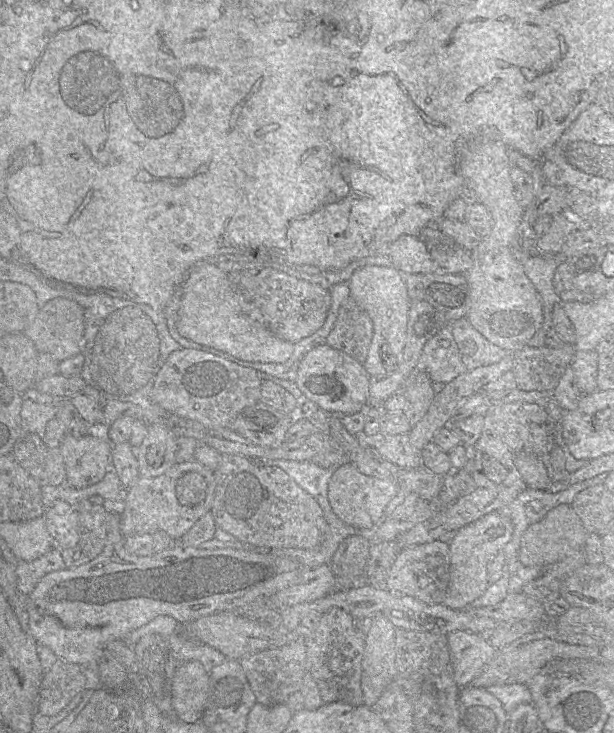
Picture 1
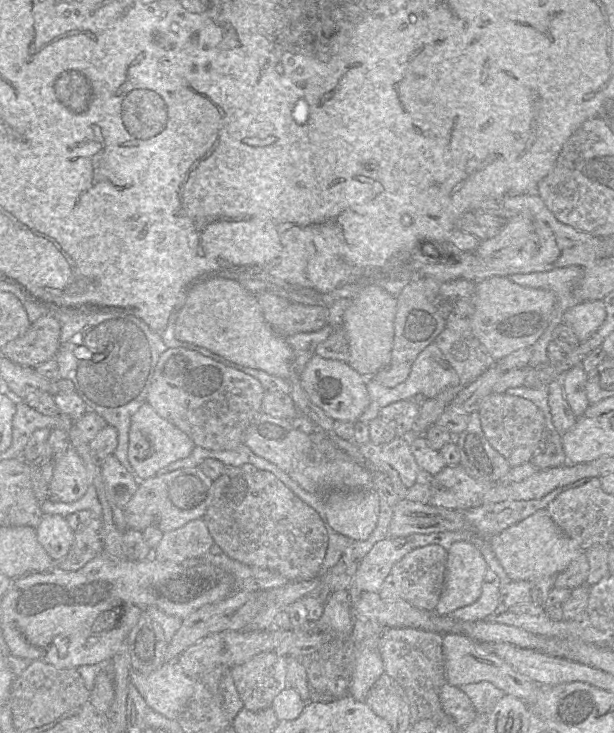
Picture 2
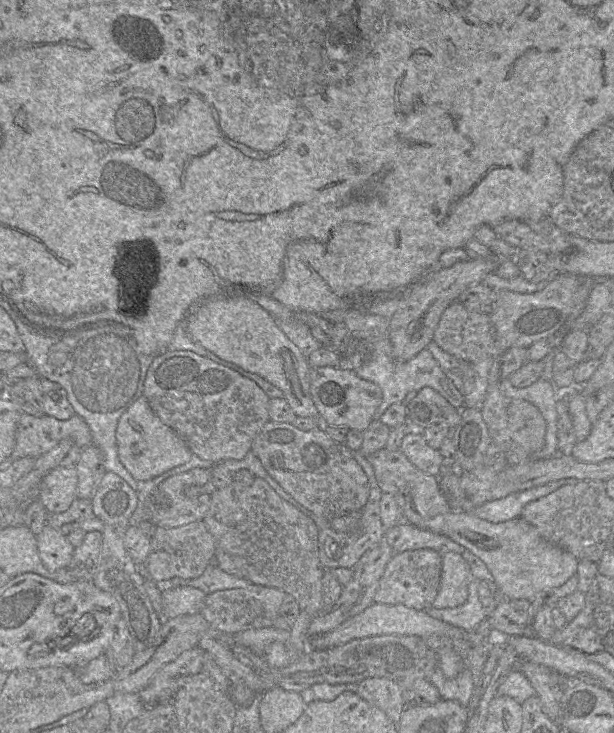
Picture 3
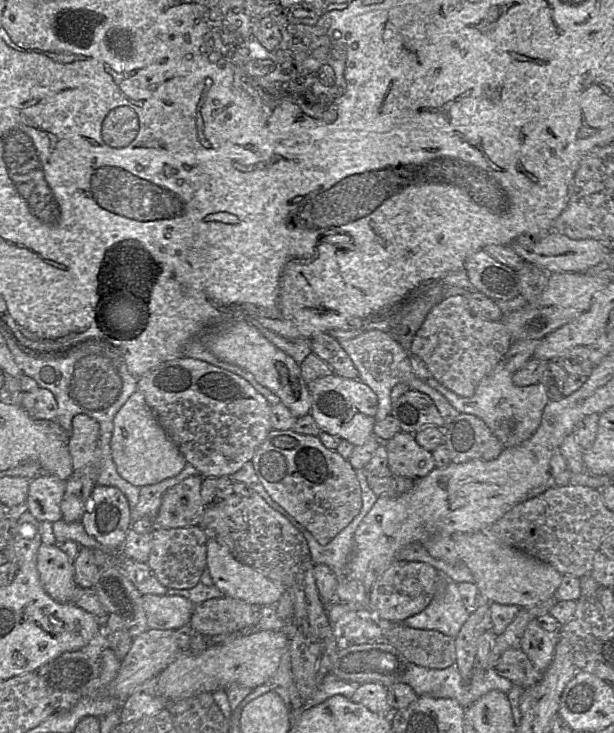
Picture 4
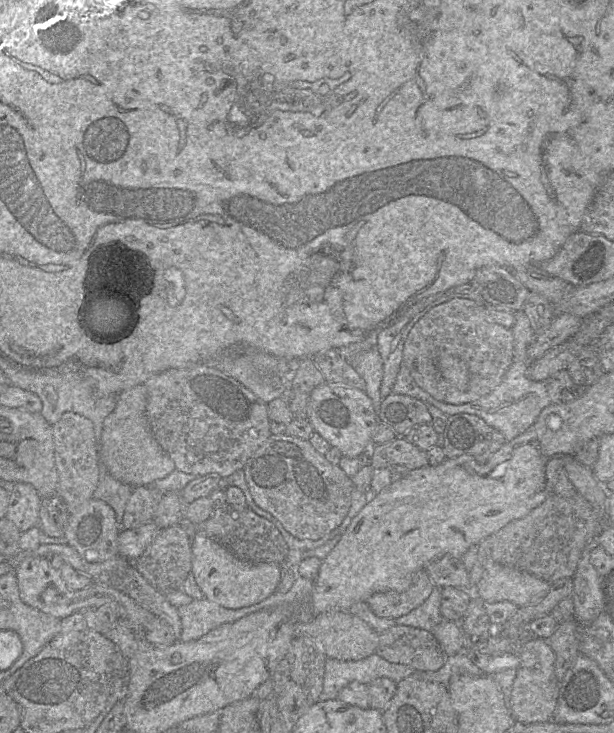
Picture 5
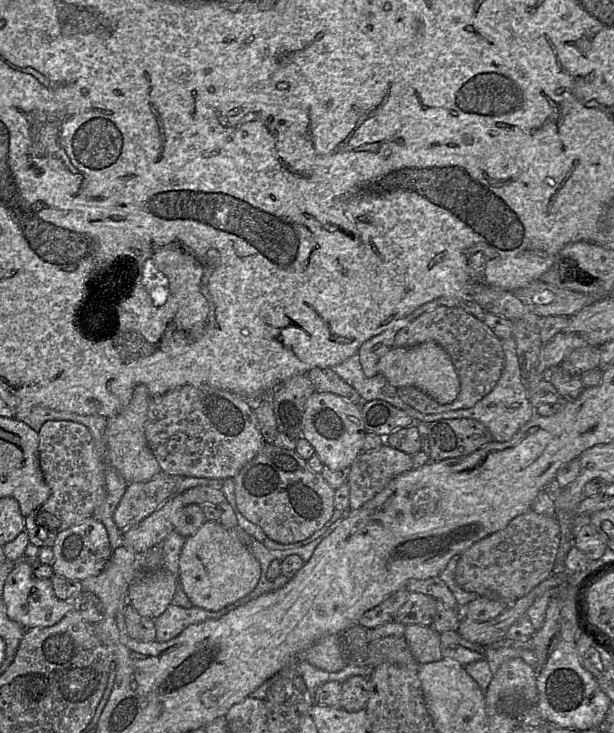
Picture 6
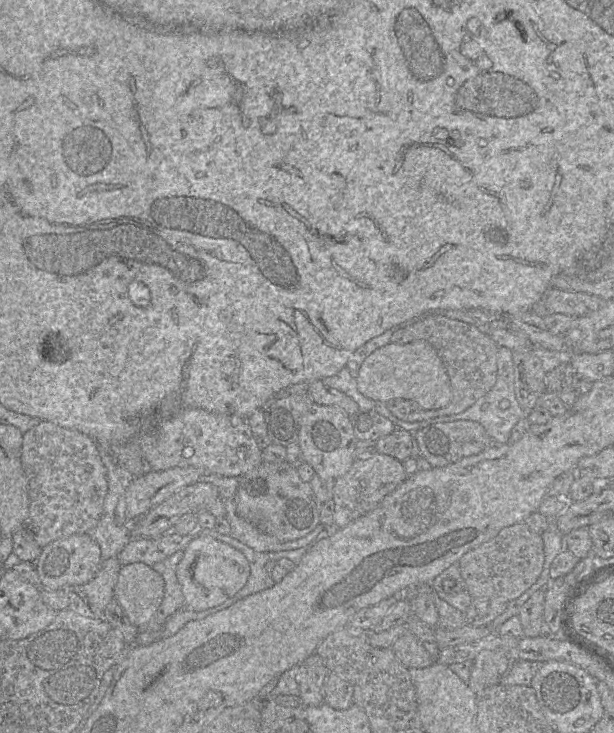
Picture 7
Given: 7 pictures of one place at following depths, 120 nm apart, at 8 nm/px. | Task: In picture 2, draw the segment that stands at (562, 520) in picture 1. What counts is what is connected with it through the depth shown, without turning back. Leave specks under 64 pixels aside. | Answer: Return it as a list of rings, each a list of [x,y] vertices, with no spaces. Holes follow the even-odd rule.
[[[546,509],[538,510],[501,533],[488,538],[488,542],[512,581],[555,576],[584,553],[580,545],[553,521]]]

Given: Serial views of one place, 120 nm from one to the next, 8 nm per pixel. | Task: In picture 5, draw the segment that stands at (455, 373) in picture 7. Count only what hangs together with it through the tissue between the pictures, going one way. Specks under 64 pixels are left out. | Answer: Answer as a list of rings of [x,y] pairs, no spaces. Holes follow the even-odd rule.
[[[452,298],[434,305],[411,328],[403,347],[402,362],[406,366],[416,384],[435,400],[448,404],[465,404],[475,401],[493,390],[509,368],[513,358],[513,335],[510,328],[489,322],[485,318],[482,306],[476,302]],[[441,354],[451,354],[466,363],[468,382],[466,389],[460,390],[446,381],[438,369],[438,358]]]

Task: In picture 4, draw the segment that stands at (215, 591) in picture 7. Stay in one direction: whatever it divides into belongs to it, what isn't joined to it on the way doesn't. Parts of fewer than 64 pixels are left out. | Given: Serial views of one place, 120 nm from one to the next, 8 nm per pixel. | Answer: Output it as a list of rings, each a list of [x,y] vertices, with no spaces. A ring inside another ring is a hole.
[[[215,539],[207,540],[207,566],[212,584],[214,584],[224,596],[245,601],[250,604],[269,605],[275,604],[285,591],[284,585],[275,580],[271,580],[255,568],[237,560],[227,546],[219,543]]]

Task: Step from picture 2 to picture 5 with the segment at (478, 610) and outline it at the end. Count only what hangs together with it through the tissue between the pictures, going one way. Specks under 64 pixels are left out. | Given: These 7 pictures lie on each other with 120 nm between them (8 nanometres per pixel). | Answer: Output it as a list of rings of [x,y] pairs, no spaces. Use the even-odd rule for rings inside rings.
[[[435,587],[431,595],[420,606],[409,614],[395,619],[396,623],[432,632],[443,621],[440,612],[442,589],[443,587]]]

